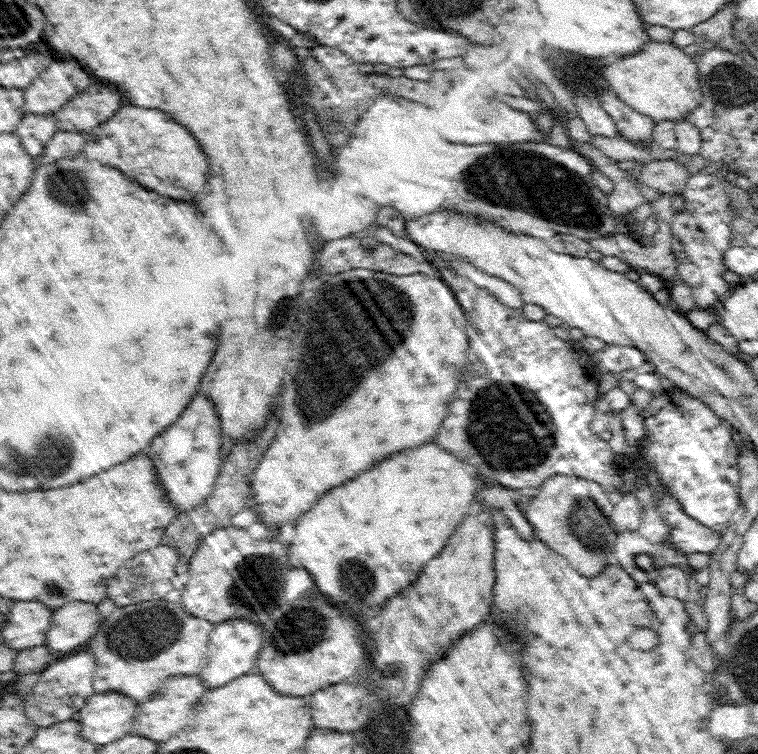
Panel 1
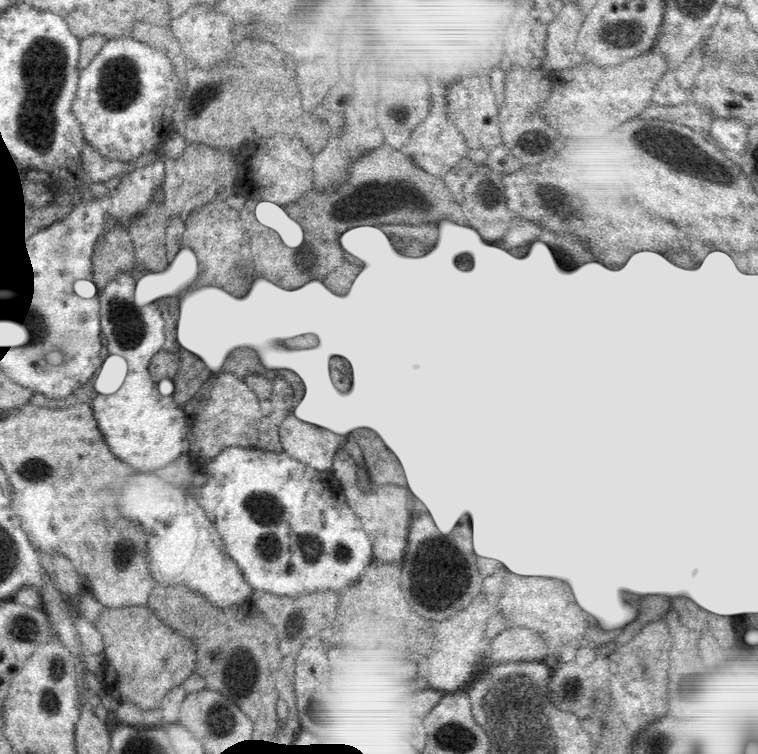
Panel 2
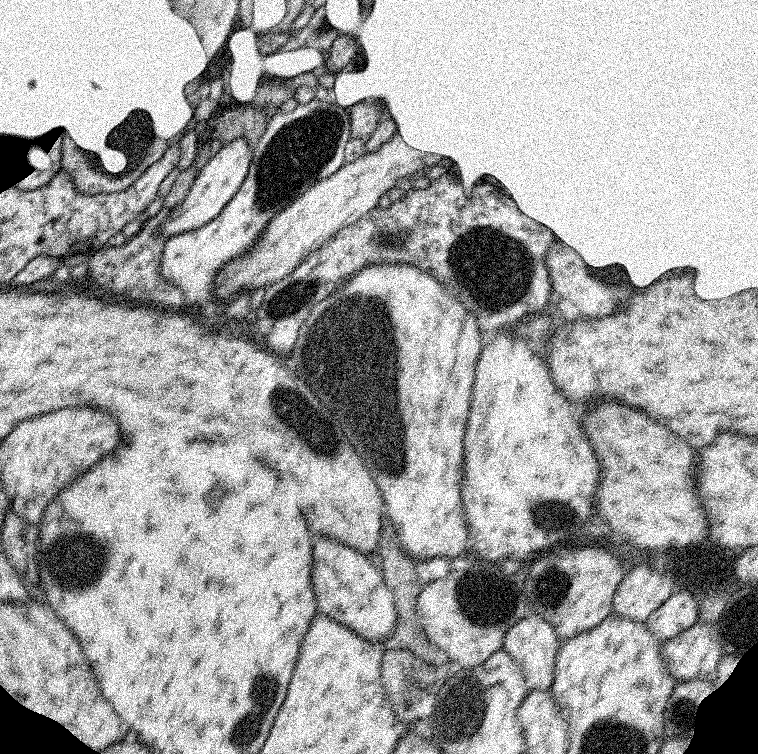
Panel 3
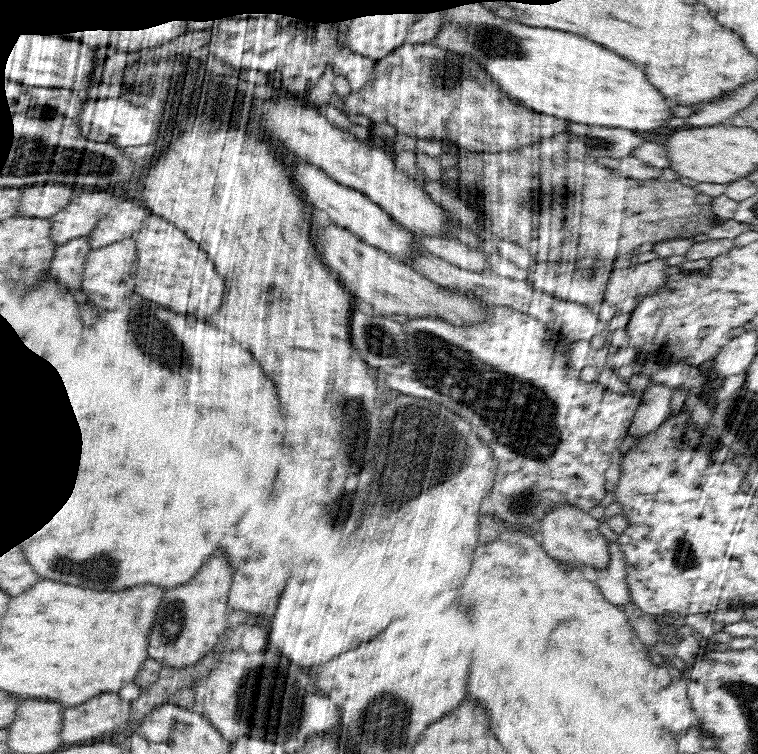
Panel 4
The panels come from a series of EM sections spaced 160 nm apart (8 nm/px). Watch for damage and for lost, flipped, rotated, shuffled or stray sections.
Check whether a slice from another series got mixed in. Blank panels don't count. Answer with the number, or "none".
2

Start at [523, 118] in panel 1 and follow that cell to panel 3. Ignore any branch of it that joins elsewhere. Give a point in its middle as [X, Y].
[220, 179]

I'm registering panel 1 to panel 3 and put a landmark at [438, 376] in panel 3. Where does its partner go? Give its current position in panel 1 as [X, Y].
[387, 433]

